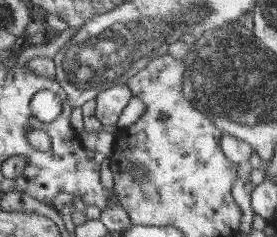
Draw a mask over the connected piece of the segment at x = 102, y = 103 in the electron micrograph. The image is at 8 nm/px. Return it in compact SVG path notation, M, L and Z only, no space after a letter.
M117 85L97 95L97 116L103 124L115 126L122 111L128 107L134 95L129 85Z

